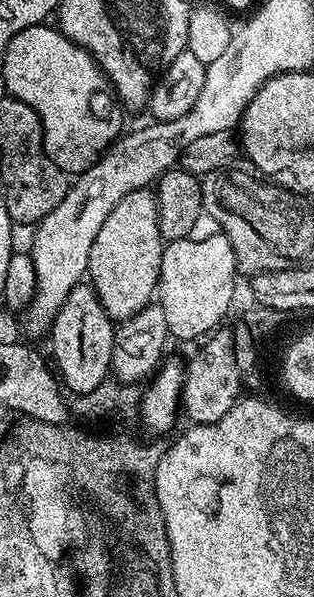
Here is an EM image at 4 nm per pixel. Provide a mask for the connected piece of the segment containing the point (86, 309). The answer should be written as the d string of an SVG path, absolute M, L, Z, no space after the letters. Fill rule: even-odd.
M85 281L77 283L75 289L71 289L65 304L59 309L57 320L51 328L53 351L57 354L55 367L64 386L70 387L70 392L93 390L106 378L110 370L114 332L114 320L109 318L109 314L97 300L97 294L93 292L92 286Z

